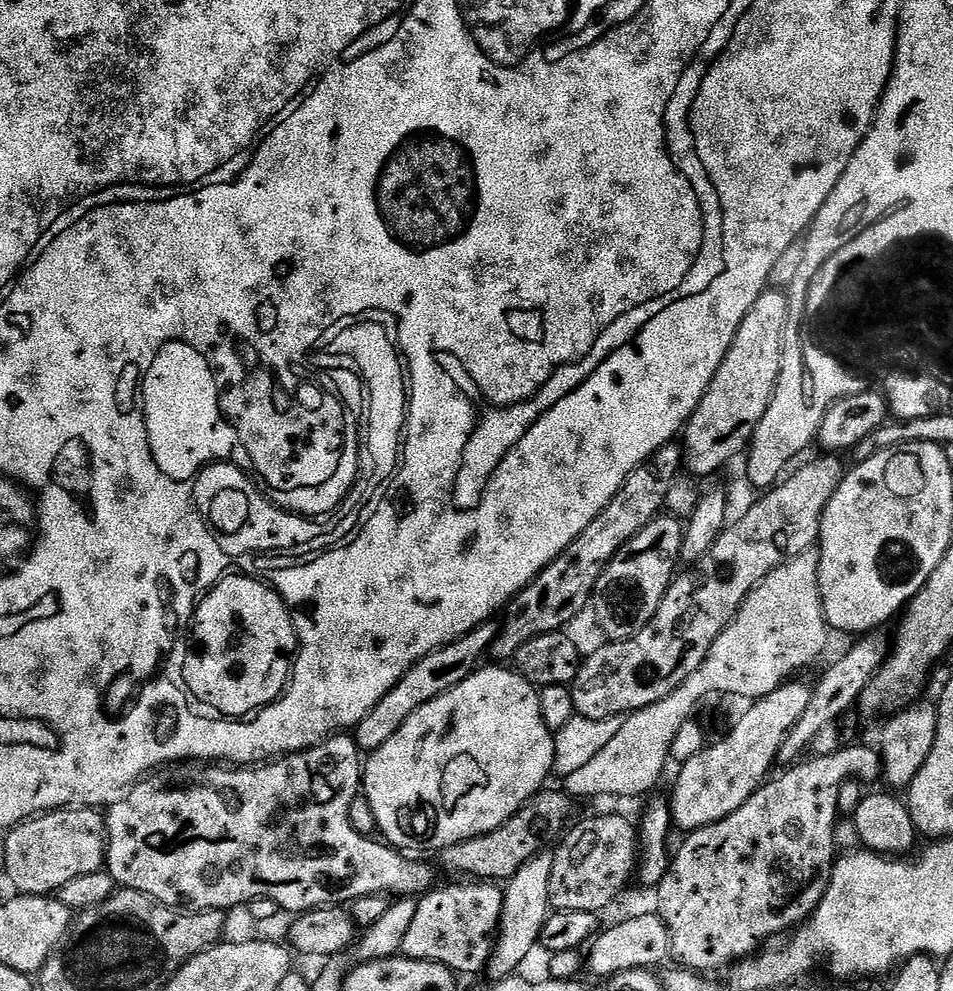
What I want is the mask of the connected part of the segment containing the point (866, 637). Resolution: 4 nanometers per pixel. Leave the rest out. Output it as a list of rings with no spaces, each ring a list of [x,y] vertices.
[[[877,630],[871,634],[864,634],[860,640],[841,660],[836,660],[820,676],[820,681],[812,688],[810,706],[806,706],[806,714],[798,718],[798,726],[792,728],[792,732],[786,738],[786,742],[780,747],[779,763],[784,766],[791,765],[801,755],[800,751],[807,749],[812,739],[827,726],[833,723],[848,707],[855,705],[868,683],[876,676],[876,671],[883,666],[888,659],[890,640],[884,637],[883,631]]]

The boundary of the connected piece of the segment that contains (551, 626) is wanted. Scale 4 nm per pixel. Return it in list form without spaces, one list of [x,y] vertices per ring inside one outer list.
[[[673,442],[657,450],[649,460],[634,469],[630,478],[626,478],[622,490],[618,490],[618,494],[610,502],[610,506],[606,506],[606,510],[602,510],[602,514],[598,514],[598,518],[594,518],[594,522],[590,522],[590,526],[586,526],[586,530],[578,534],[576,541],[558,559],[547,564],[516,595],[515,600],[507,605],[508,617],[505,618],[504,625],[499,625],[496,640],[490,649],[491,655],[500,659],[497,661],[511,661],[517,650],[526,646],[526,642],[542,634],[567,629],[571,620],[579,618],[580,611],[587,604],[589,607],[597,591],[596,583],[603,578],[604,571],[609,571],[614,554],[618,554],[618,550],[626,546],[630,538],[637,536],[651,520],[665,511],[664,503],[666,493],[670,491],[670,482],[681,475],[683,463],[681,445]]]

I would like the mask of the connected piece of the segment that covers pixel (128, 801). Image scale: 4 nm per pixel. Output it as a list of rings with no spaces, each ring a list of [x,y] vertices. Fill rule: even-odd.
[[[348,734],[329,736],[313,748],[305,748],[303,752],[289,752],[259,766],[209,766],[204,762],[180,762],[175,766],[164,766],[133,784],[107,809],[106,870],[121,889],[133,888],[135,892],[145,892],[147,896],[153,896],[161,904],[187,906],[192,910],[229,910],[239,908],[252,900],[272,899],[279,909],[303,914],[313,908],[344,906],[347,905],[347,900],[360,900],[363,896],[376,896],[379,892],[389,892],[389,897],[392,898],[419,897],[427,893],[437,883],[435,867],[432,869],[430,865],[420,861],[423,859],[409,858],[403,851],[385,843],[379,844],[373,838],[360,836],[359,832],[354,830],[350,820],[350,806],[361,792],[362,749]]]

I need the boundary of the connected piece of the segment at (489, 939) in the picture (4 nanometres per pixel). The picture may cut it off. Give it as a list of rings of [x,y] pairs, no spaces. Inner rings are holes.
[[[496,882],[464,884],[437,887],[419,897],[414,922],[410,922],[410,930],[400,947],[409,960],[429,960],[451,968],[456,974],[483,973],[487,969],[500,927],[504,888]]]

